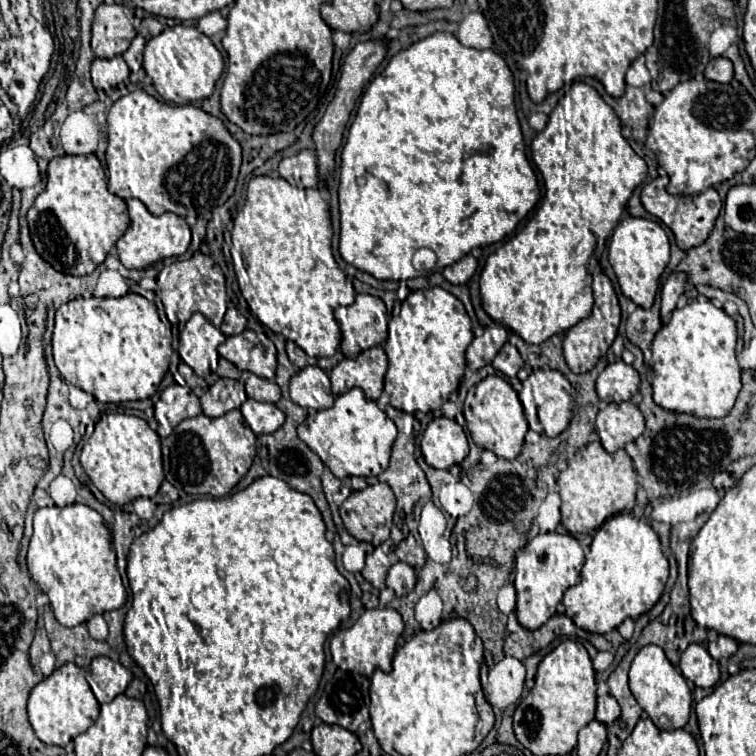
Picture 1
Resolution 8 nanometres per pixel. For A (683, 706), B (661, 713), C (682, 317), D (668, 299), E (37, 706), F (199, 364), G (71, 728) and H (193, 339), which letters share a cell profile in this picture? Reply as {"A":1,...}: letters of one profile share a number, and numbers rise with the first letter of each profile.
{"A":1,"B":1,"C":2,"D":3,"E":4,"F":5,"G":4,"H":5}

